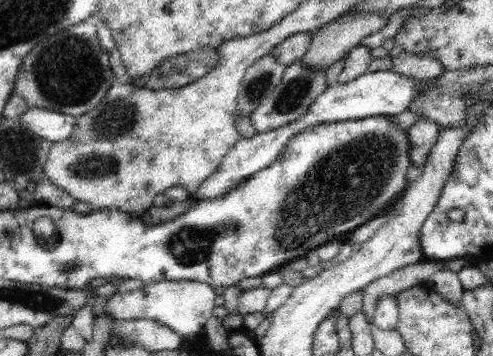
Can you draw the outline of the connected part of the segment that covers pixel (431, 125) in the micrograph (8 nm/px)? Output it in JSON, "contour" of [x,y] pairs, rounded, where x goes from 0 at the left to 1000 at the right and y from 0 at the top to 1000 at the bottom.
{"contour":[[[848,337],[826,362],[832,466],[836,466],[828,480],[830,508],[856,492],[852,472],[860,463],[897,360],[901,357],[895,357],[882,340]]]}

